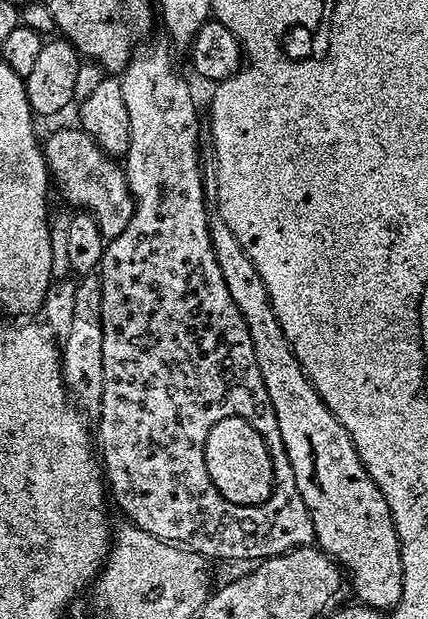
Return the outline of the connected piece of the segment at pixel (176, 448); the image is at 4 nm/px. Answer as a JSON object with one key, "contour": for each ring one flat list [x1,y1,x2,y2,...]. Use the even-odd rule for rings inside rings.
{"contour":[[145,42,133,51,128,65,119,77,122,99,126,101,126,110,130,113,130,146,127,156,123,157,122,167,136,208,132,211,130,222,122,230,122,234,118,234,116,238,105,243,98,269,102,286,102,374,104,375,104,389,98,413,98,419,100,419,98,459,102,465,102,475,106,481,107,491,111,499,113,496,117,506,124,511,123,519,127,523,138,525,142,530,146,530,146,534,154,534,154,538,165,540,167,544,178,544,181,548,189,548,191,552,196,552,212,562,215,560,259,562,267,560,269,556,289,552,291,548,311,545,314,540,312,513,306,510,298,494,298,486,294,482,294,470,290,466,282,442,282,434,278,430,278,418,274,414,270,394,262,382,258,362,254,358,254,346,250,342,248,327,246,322,242,322,242,314,238,314,238,306,234,306,230,298,230,290,226,290,222,270,218,270,218,258,214,258,214,246,210,242,210,230,208,229,210,204,209,201,208,204,204,201,206,176,200,173,200,116,196,113,192,92,188,89,187,82,176,73,176,68,172,65,171,54,173,53,169,45,152,43],[222,418,245,419,262,436,263,445,269,451,270,465,273,467,272,492,260,505,236,505,224,498,211,481,210,473,206,468,206,442,209,441,211,427,217,425]]}

